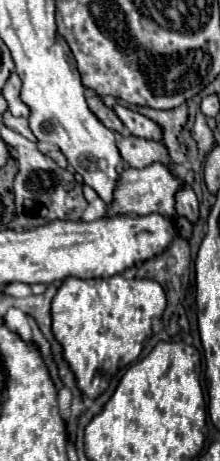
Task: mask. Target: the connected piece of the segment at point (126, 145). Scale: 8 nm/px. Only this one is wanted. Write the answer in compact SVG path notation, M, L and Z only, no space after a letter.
M119 134L117 146L119 146L123 160L131 168L145 168L153 162L159 162L159 164L167 166L171 172L175 172L175 164L171 162L169 150L163 142L145 140L145 138L137 138L137 136L131 136L131 134Z

